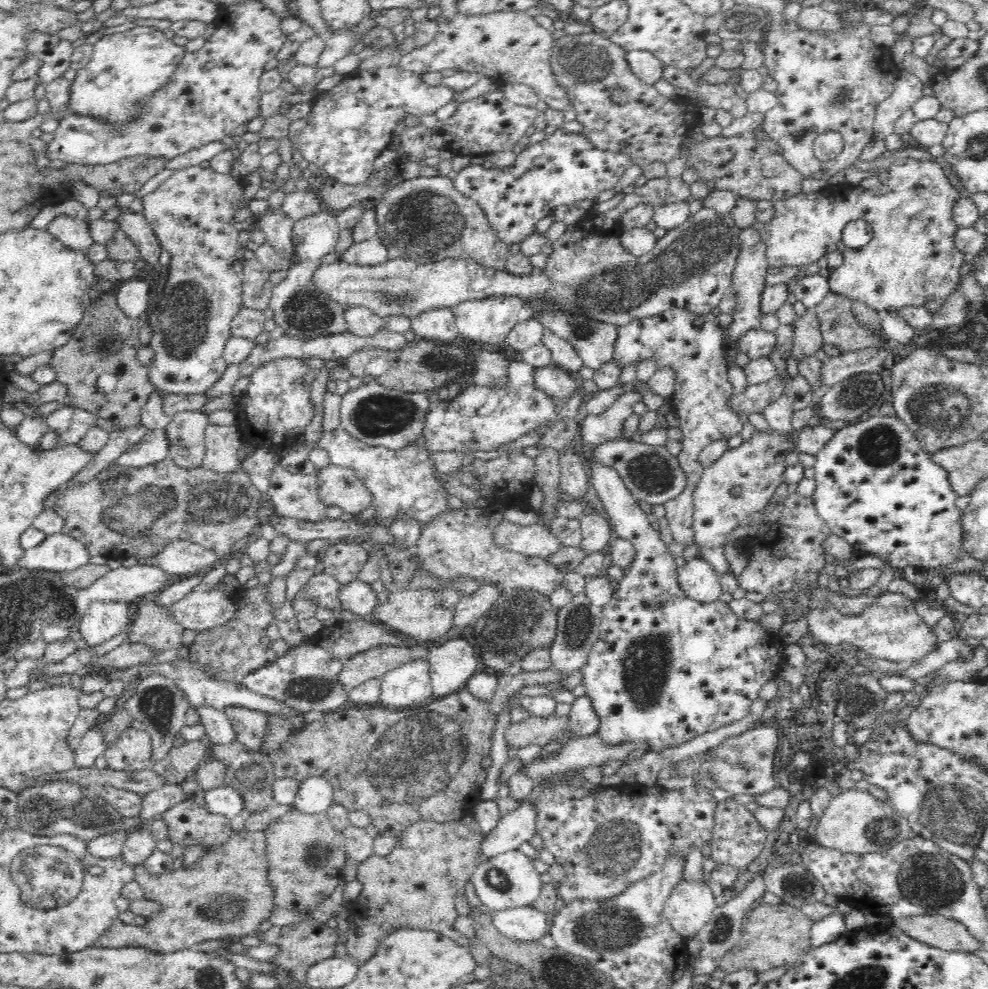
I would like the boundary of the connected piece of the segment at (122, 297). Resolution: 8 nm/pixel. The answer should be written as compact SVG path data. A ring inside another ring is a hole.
M146 280L121 282L115 290L120 309L129 318L142 320L150 306L150 285Z

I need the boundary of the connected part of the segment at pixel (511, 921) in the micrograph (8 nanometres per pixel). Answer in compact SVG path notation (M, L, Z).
M534 906L494 912L494 925L503 935L519 941L539 941L546 935L547 914Z

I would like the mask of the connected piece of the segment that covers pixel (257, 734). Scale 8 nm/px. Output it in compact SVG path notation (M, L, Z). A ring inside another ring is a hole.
M228 705L223 711L230 720L232 730L236 732L236 739L249 750L258 752L268 730L264 712L236 705Z

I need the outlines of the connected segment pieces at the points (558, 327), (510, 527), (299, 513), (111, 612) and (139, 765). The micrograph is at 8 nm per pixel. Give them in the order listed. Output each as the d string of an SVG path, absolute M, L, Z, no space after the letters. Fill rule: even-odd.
M546 306L536 319L544 328L550 328L557 336L570 342L586 368L595 371L613 360L613 346L618 330L616 326L560 313L551 306Z
M506 520L496 530L495 539L499 546L530 557L548 558L563 547L562 539L538 522L522 526Z
M280 465L270 476L269 503L278 516L306 522L328 522L327 504L320 497L319 478L315 474L290 473Z
M126 599L91 603L77 628L90 647L100 645L129 628L129 604Z
M128 728L124 730L120 737L110 744L104 752L107 759L108 767L111 770L146 770L153 768L150 763L150 754L152 754L152 742L150 735L144 730L136 730L136 728Z

